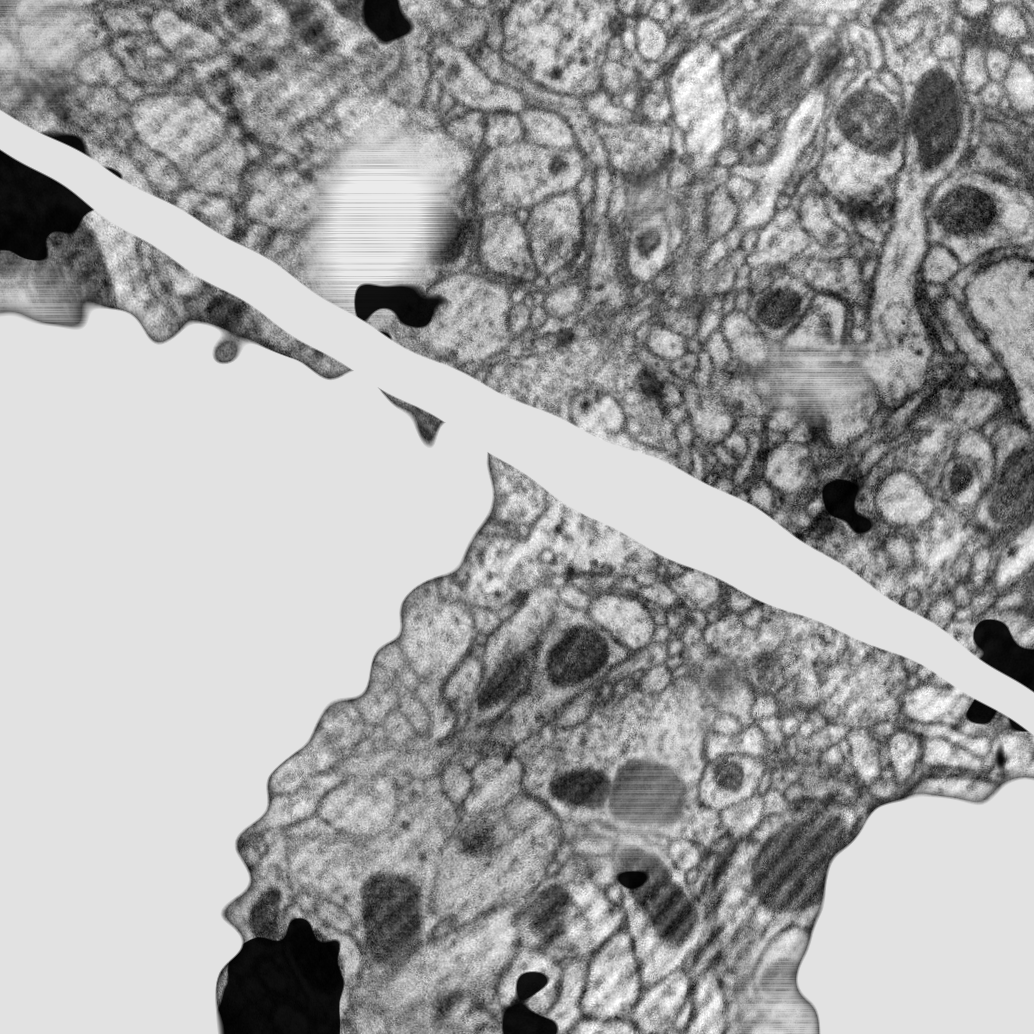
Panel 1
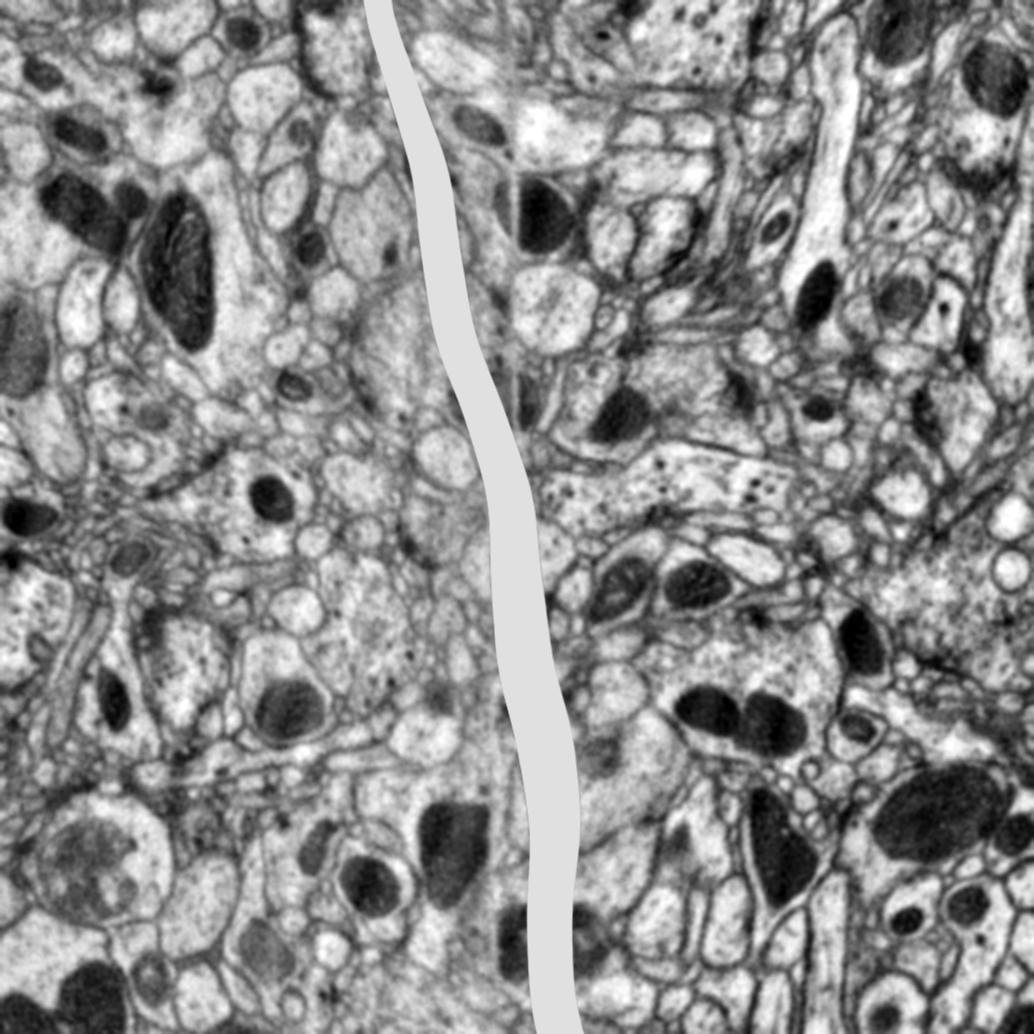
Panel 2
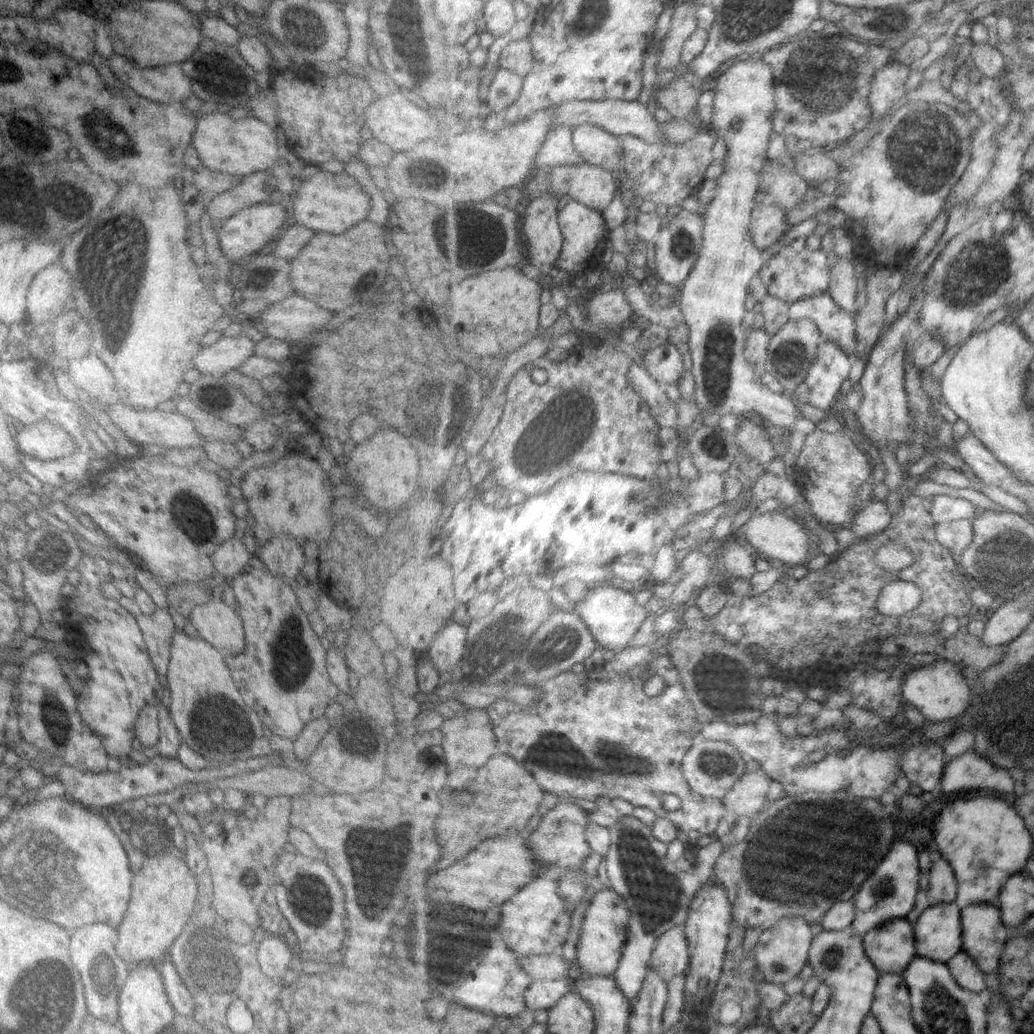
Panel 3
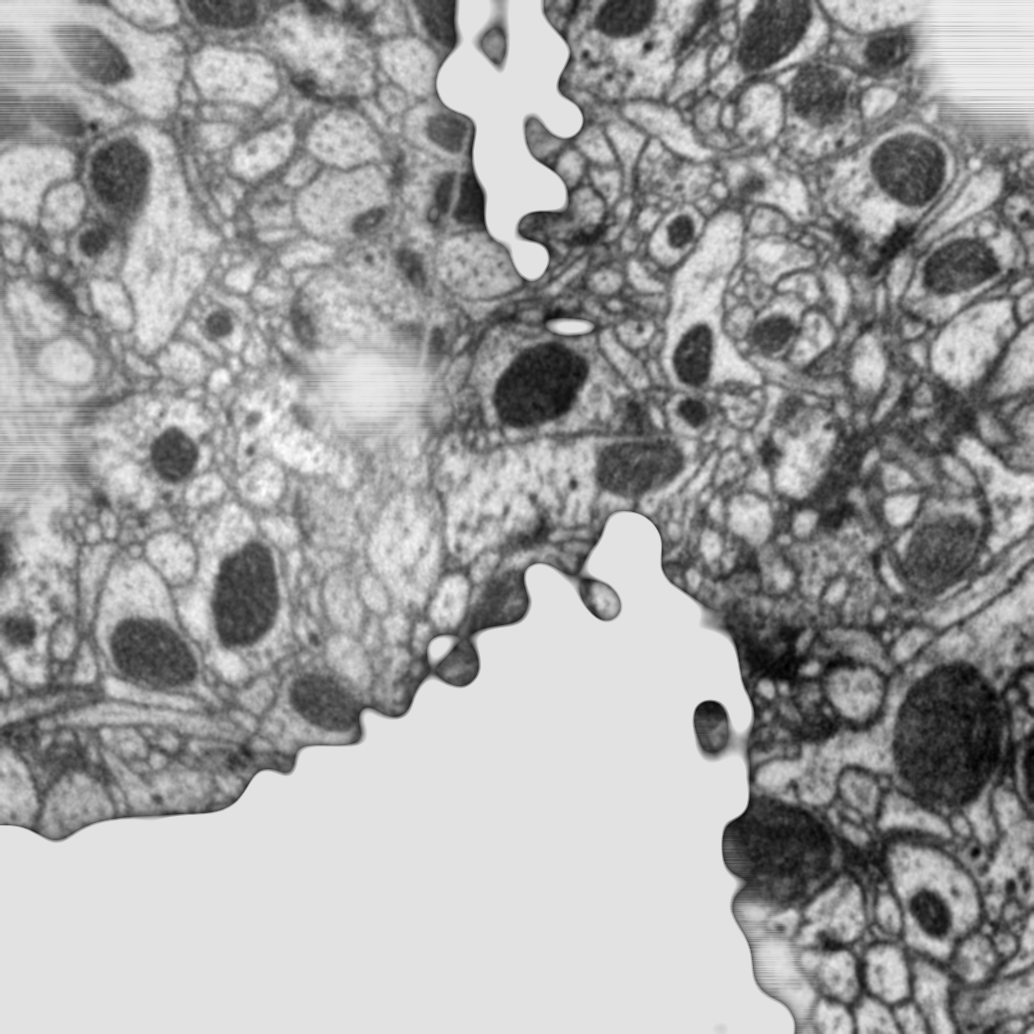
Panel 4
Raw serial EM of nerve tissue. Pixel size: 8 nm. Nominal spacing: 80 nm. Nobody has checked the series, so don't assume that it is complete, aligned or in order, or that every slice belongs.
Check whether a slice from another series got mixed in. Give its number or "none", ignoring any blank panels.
none

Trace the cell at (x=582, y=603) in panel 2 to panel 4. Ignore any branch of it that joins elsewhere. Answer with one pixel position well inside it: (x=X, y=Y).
(x=450, y=607)

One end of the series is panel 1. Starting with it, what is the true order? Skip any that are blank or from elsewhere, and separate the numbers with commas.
1, 2, 3, 4

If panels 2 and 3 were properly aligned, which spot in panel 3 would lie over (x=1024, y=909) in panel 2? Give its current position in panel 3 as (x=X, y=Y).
(x=884, y=967)

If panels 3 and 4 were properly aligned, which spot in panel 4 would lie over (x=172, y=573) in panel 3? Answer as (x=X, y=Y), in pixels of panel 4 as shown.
(x=136, y=505)

